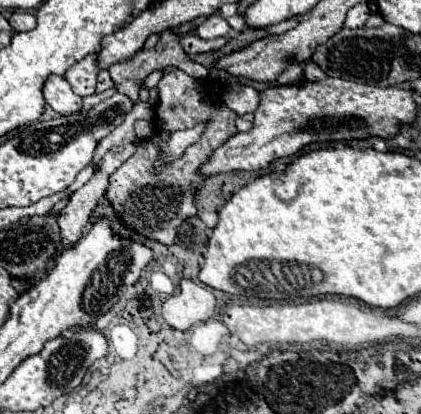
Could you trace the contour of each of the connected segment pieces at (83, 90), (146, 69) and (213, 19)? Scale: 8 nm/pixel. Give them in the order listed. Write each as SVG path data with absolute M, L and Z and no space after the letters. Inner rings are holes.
M88 55L82 61L78 61L74 67L68 69L66 73L66 81L70 83L72 91L80 97L86 95L94 95L94 87L96 87L96 77L98 77L98 57L96 55Z
M162 31L158 43L156 43L152 49L148 49L148 51L138 51L132 59L128 59L128 61L124 61L124 63L114 63L108 71L110 71L110 77L112 77L112 81L116 83L118 91L124 93L124 95L128 95L132 101L138 101L140 83L142 83L154 69L166 69L166 67L178 67L178 69L182 69L184 73L188 73L190 77L196 77L196 79L208 77L208 69L188 57L188 53L186 53L186 51L182 49L182 45L180 45L180 37L178 37L174 31Z
M210 15L198 29L196 35L200 39L216 39L216 37L224 37L230 35L232 27L226 23L226 19L222 19L220 15Z

